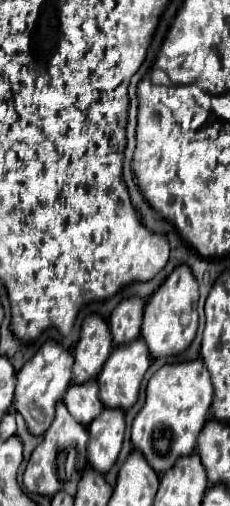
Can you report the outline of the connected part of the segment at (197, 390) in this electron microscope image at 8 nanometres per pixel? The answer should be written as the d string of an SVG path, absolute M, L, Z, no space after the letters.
M202 360L162 366L148 382L146 404L136 414L132 424L132 444L140 450L146 462L162 476L180 456L190 456L196 448L196 438L208 420L212 402L210 376Z

